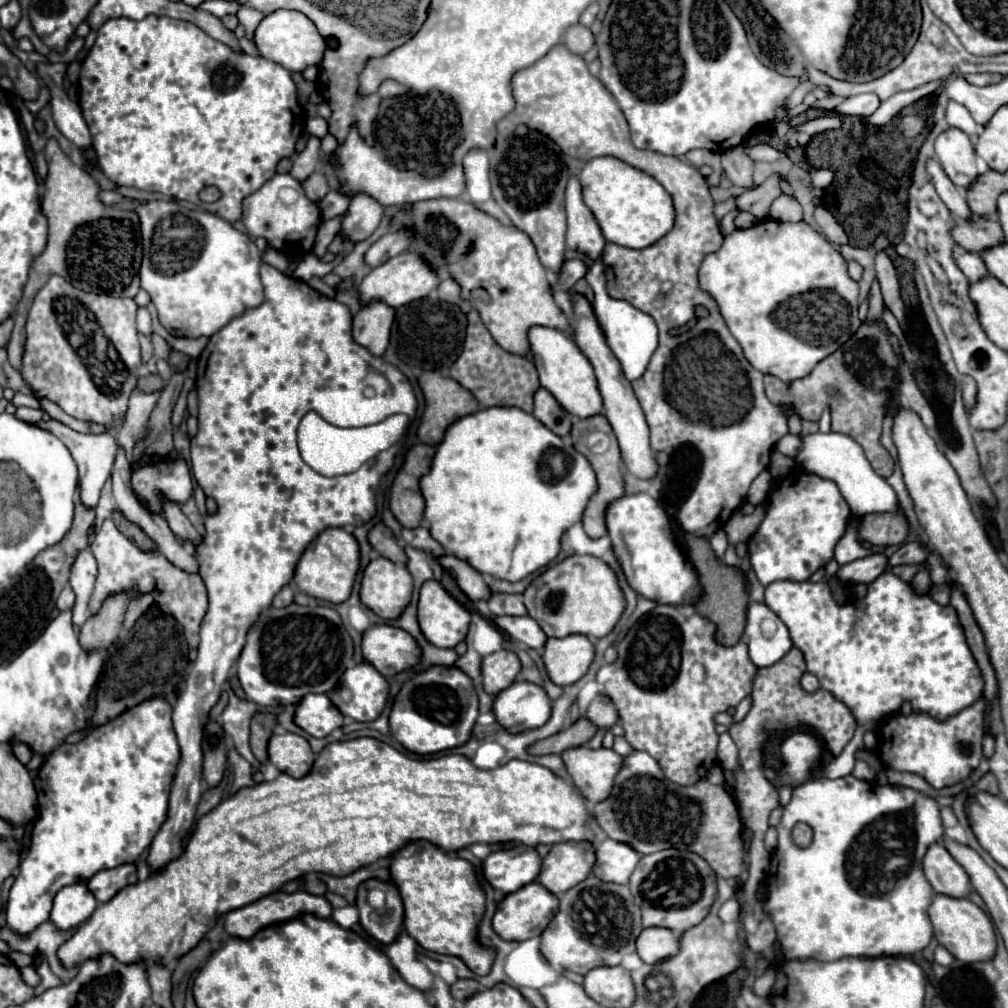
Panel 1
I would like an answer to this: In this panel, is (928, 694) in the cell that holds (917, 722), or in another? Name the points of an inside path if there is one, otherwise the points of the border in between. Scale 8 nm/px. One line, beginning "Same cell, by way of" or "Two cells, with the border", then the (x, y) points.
Two cells, with the border (913, 710), (920, 710), (922, 713), (929, 713), (936, 719), (944, 720), (965, 709)

